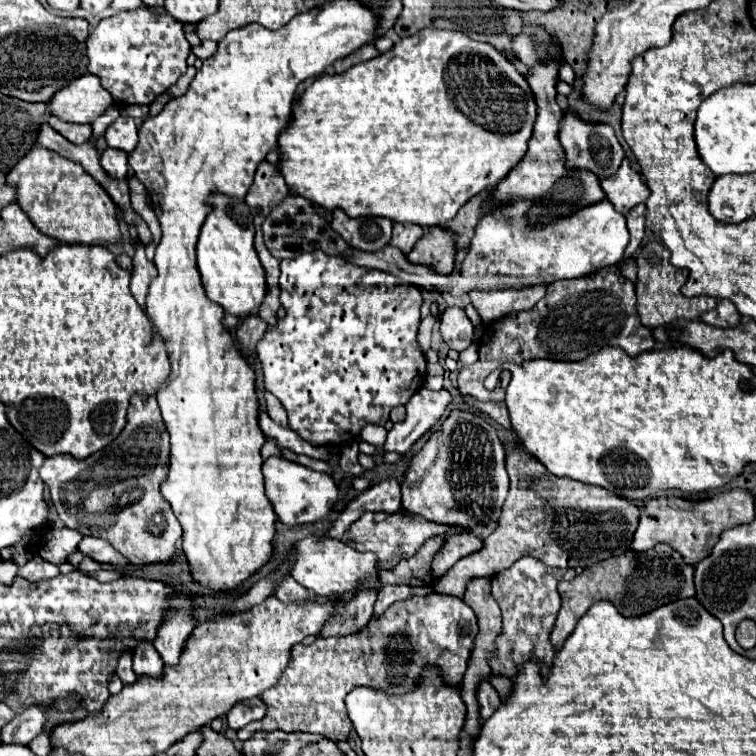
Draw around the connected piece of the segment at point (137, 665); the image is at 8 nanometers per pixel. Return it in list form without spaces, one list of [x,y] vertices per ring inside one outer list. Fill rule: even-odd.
[[[142,640],[134,652],[134,672],[158,676],[162,672],[162,658],[150,640]]]

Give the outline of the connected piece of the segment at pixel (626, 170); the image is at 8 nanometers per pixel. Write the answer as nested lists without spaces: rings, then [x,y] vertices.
[[[624,158],[620,168],[616,170],[616,174],[604,178],[600,182],[600,186],[604,188],[608,200],[614,204],[614,208],[622,214],[630,212],[636,204],[646,202],[650,196],[650,188],[644,184],[642,176],[632,168],[628,158]]]

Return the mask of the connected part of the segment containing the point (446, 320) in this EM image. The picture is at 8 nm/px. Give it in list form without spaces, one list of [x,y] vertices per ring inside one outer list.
[[[450,306],[444,310],[440,318],[440,334],[448,344],[448,348],[462,352],[472,344],[474,326],[462,308]]]

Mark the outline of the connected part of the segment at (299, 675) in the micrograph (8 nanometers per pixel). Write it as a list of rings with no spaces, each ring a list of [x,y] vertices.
[[[426,594],[412,596],[390,606],[380,618],[372,618],[368,628],[352,636],[316,638],[314,644],[296,644],[290,662],[278,684],[262,694],[266,716],[238,730],[240,740],[252,738],[256,732],[314,732],[330,740],[346,740],[352,722],[344,708],[344,696],[354,684],[372,684],[388,688],[388,692],[406,692],[414,686],[420,666],[438,664],[444,680],[452,686],[462,682],[468,658],[478,634],[478,622],[472,608],[456,596]]]

